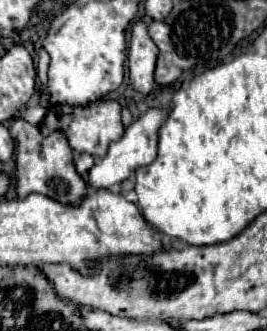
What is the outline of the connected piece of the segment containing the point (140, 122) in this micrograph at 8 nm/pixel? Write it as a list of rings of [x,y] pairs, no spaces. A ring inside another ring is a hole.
[[[153,107],[153,109],[149,109],[145,115],[141,115],[137,121],[133,121],[133,123],[125,129],[125,135],[123,135],[119,141],[111,143],[107,155],[105,155],[103,159],[99,159],[99,161],[91,167],[91,171],[89,171],[89,185],[95,187],[95,189],[101,189],[101,187],[107,189],[107,187],[111,187],[111,185],[115,185],[115,183],[125,181],[125,179],[129,177],[129,173],[135,171],[137,167],[149,165],[149,163],[155,159],[155,155],[157,155],[157,133],[159,133],[159,127],[163,125],[163,121],[167,119],[167,115],[169,115],[167,109],[157,109],[157,107]]]

